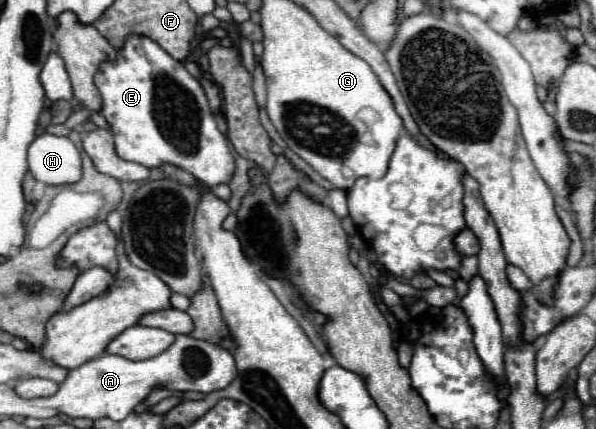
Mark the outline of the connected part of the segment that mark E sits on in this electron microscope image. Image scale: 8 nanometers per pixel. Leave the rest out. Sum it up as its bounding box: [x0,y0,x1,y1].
[95,34,233,184]

